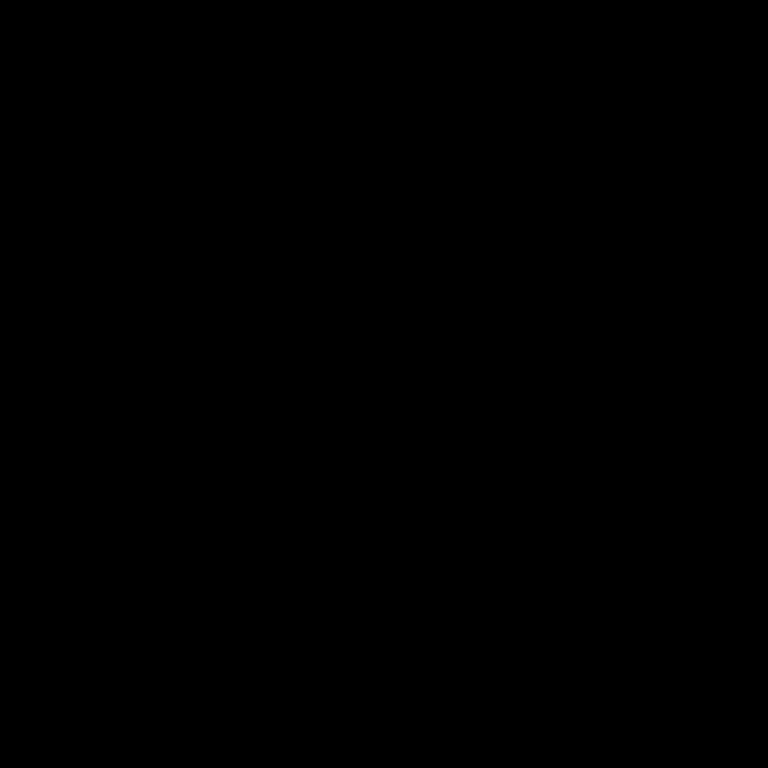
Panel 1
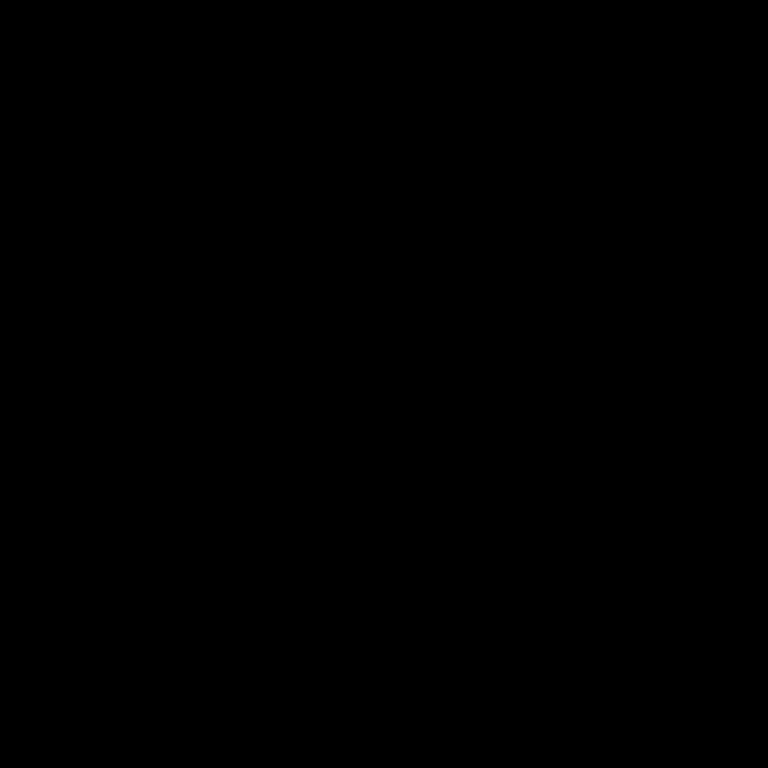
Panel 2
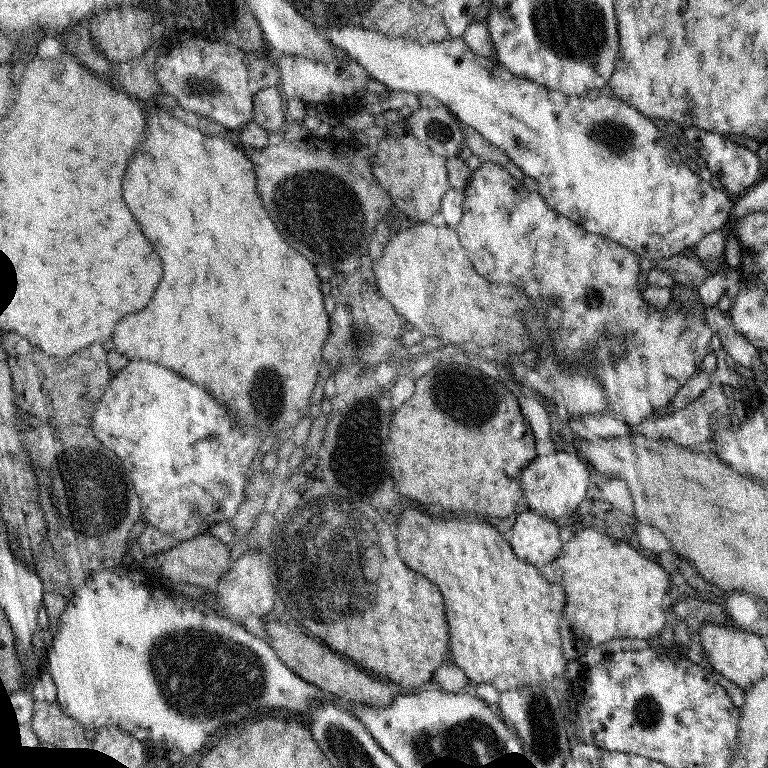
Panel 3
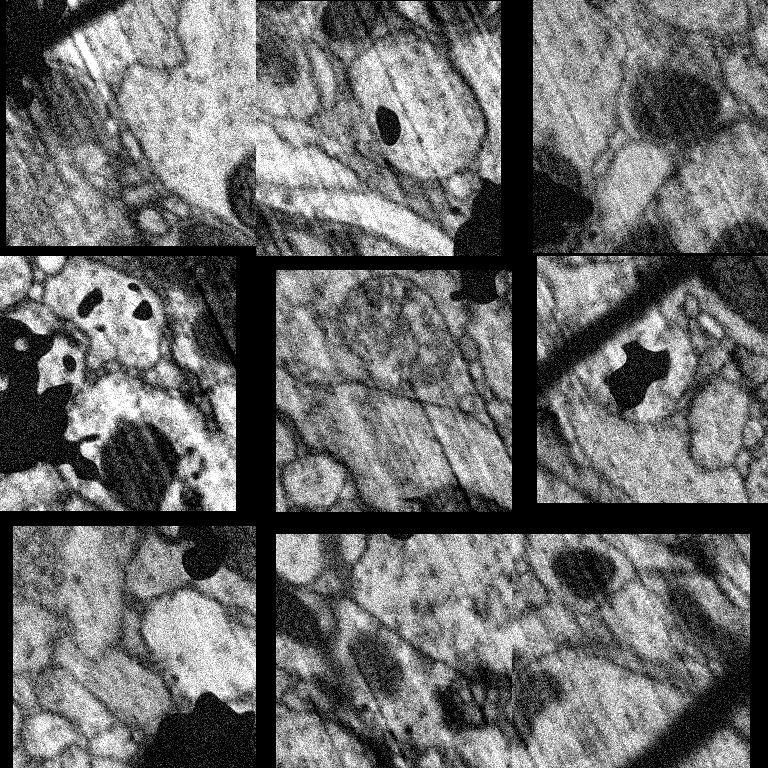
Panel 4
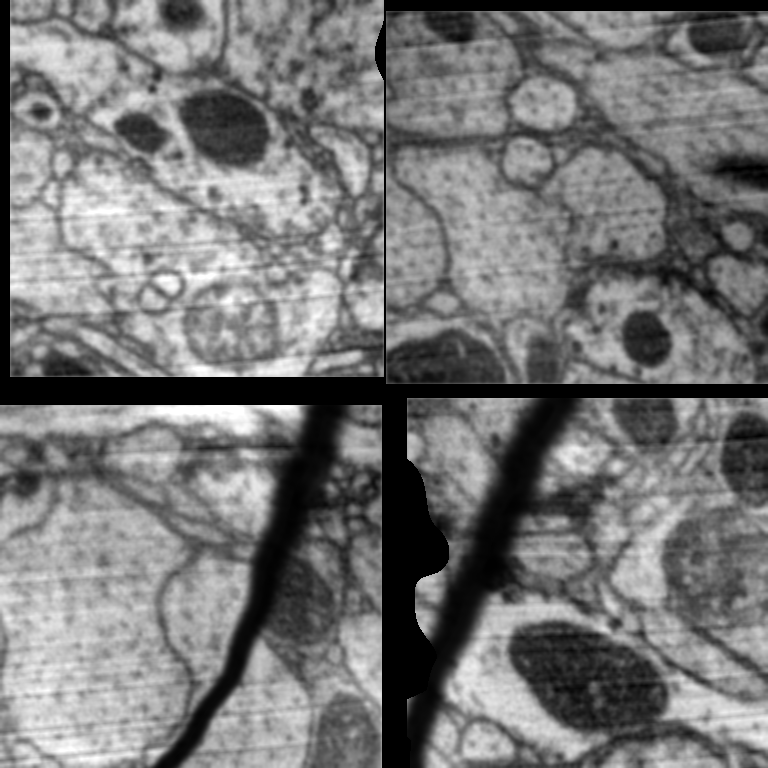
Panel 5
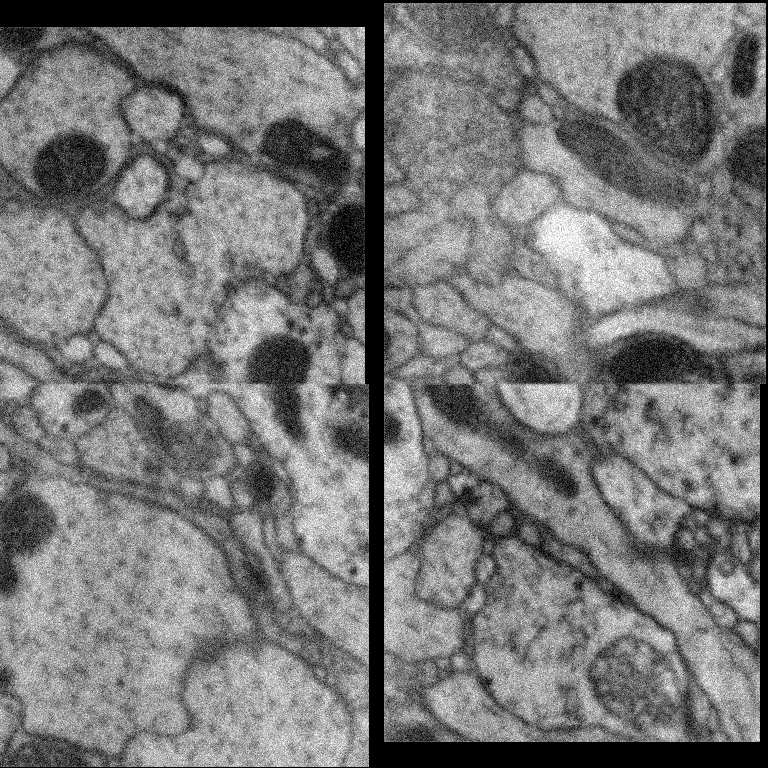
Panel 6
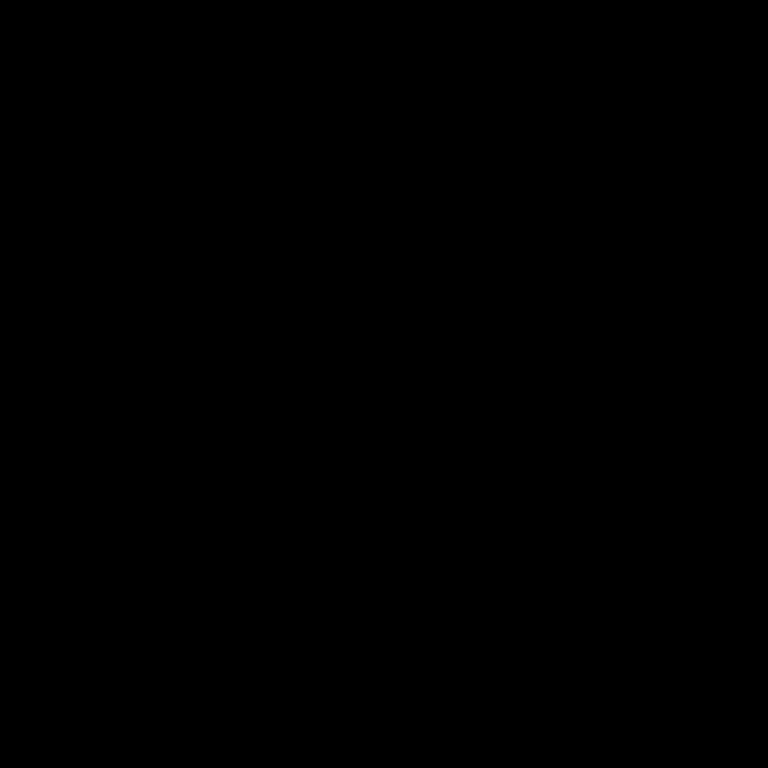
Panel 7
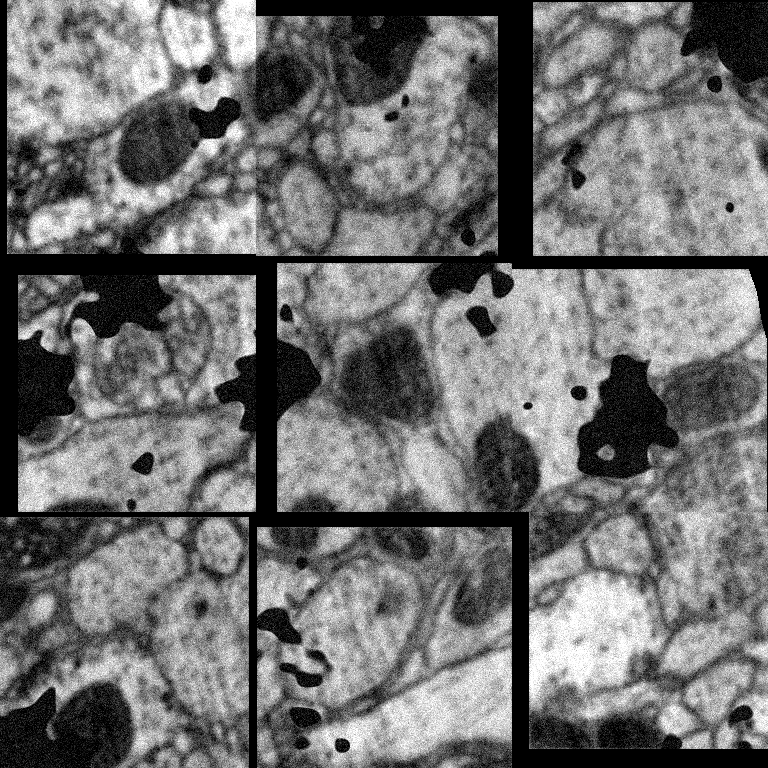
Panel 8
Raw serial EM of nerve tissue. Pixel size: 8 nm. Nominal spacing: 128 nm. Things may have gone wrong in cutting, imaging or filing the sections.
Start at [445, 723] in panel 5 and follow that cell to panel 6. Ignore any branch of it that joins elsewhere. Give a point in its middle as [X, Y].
[439, 304]

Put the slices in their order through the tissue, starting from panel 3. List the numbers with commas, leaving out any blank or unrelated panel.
3, 5, 8, 4, 6

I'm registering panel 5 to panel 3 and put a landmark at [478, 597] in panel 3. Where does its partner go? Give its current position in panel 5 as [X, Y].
[466, 218]

